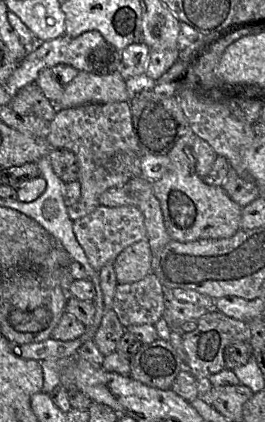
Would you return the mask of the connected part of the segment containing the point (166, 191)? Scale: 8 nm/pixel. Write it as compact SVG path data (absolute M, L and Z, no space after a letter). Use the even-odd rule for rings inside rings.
M192 130L181 137L167 154L169 165L162 178L151 181L167 232L171 240L178 242L232 237L240 229L242 207L232 201L222 187L206 184L196 173L195 138L200 137Z

